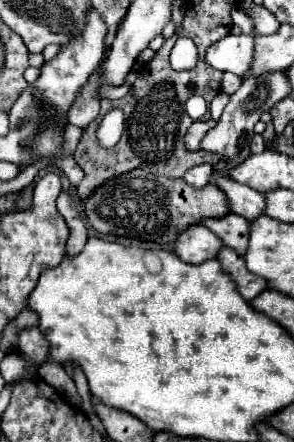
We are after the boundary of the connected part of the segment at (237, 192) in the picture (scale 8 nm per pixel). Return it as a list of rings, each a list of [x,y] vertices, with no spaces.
[[[215,177],[213,183],[227,195],[233,213],[237,213],[249,221],[253,221],[265,213],[265,195],[263,193],[253,191],[247,185],[241,185],[237,181],[231,181],[229,177]]]

